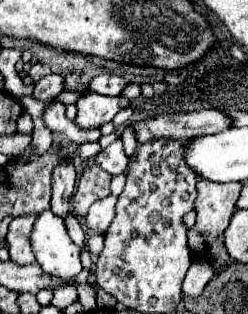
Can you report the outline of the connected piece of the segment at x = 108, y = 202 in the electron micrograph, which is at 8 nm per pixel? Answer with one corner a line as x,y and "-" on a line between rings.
106,196
98,202
94,202
86,214
86,226
90,230
104,234
108,230
110,222
114,220
114,204
116,204
116,196

